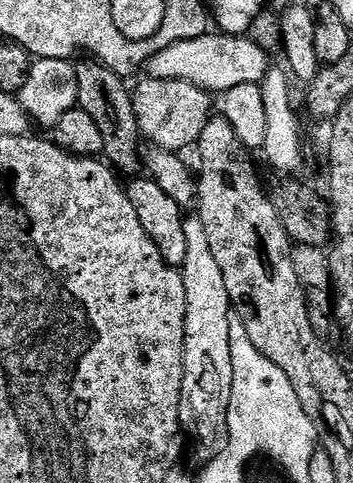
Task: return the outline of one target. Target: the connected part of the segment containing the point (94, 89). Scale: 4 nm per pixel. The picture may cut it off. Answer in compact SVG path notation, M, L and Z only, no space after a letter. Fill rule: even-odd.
M87 58L84 61L84 64L81 62L75 64L78 107L83 108L85 114L89 114L89 118L93 118L93 122L97 122L98 128L101 129L102 155L110 161L116 173L135 172L138 168L140 171L141 156L135 153L135 147L141 144L141 137L137 126L137 114L131 101L132 89L123 85L126 84L124 77L109 70L98 60Z

